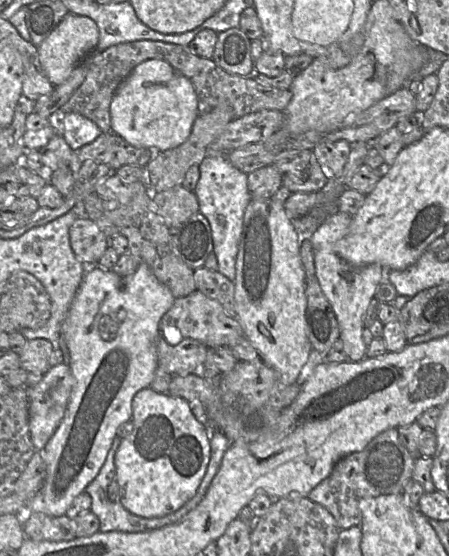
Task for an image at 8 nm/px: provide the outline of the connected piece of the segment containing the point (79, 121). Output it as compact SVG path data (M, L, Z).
M67 113L62 121L62 132L58 133L63 136L69 147L75 151L92 143L102 131L90 119L78 113Z

